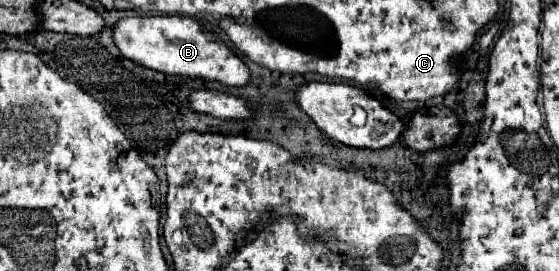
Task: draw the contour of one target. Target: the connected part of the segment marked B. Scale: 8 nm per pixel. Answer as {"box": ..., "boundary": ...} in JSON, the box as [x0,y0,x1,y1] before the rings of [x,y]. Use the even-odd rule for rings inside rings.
{"box":[113,16,249,86],"boundary":[[[133,16],[121,20],[113,28],[113,38],[117,48],[129,58],[145,68],[165,72],[165,74],[183,74],[189,78],[203,78],[213,82],[223,82],[227,86],[245,86],[249,82],[249,68],[245,62],[227,46],[217,40],[211,40],[205,28],[183,16]]]}

